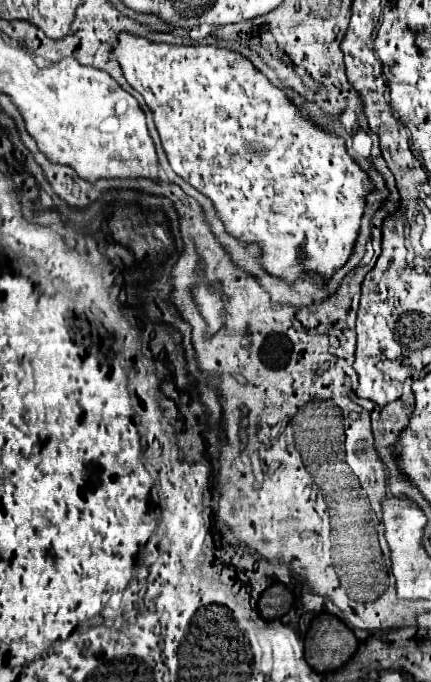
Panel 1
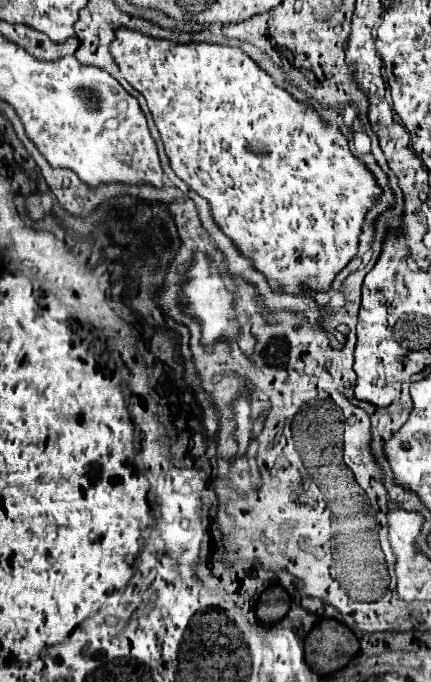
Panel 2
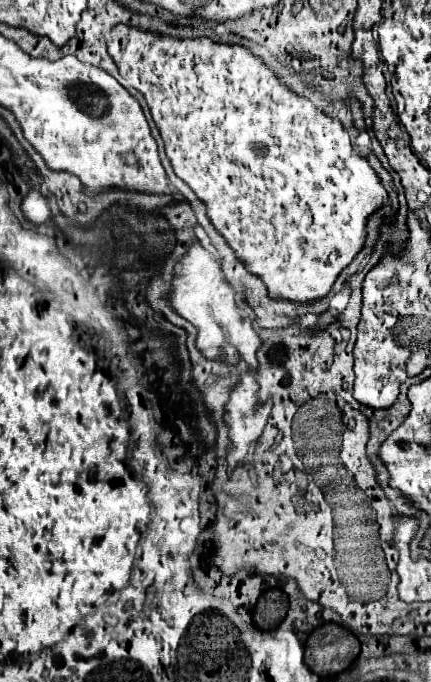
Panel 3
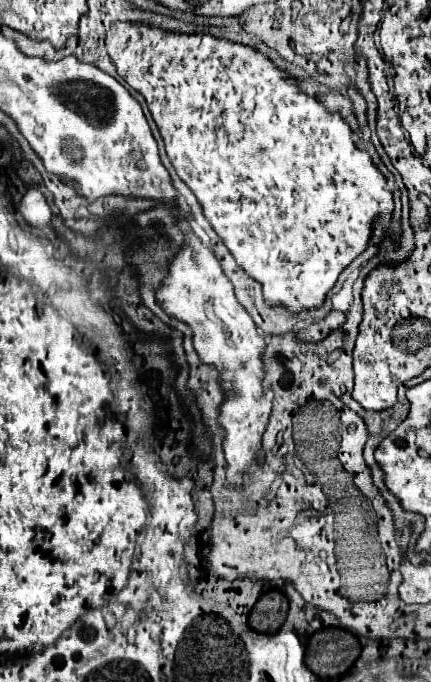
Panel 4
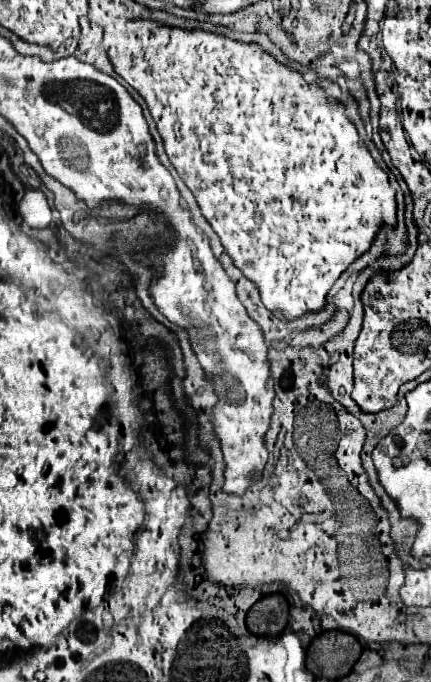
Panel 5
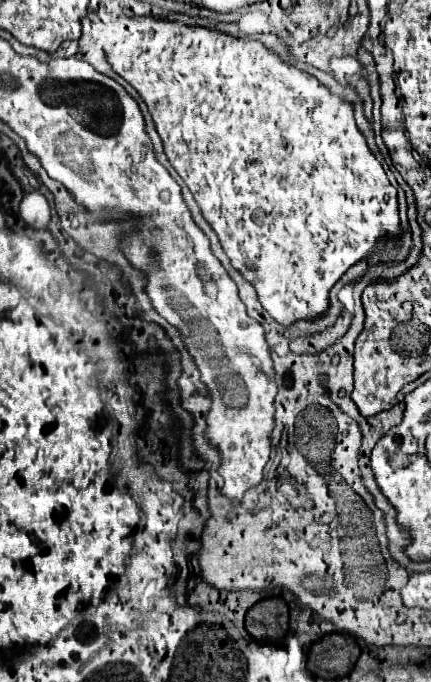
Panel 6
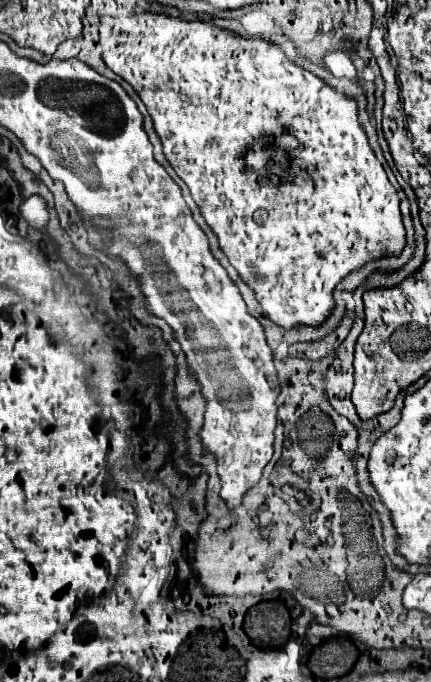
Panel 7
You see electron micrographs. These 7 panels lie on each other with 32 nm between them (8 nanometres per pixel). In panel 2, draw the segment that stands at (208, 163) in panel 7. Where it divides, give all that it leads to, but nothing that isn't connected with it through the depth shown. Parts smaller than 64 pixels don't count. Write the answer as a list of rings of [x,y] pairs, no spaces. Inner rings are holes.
[[[120,28],[116,30],[116,38],[110,44],[110,54],[118,62],[120,72],[128,80],[128,84],[146,98],[152,118],[162,136],[166,154],[170,158],[170,166],[176,172],[176,176],[182,178],[192,190],[196,190],[200,196],[204,196],[210,202],[214,220],[220,224],[222,232],[248,258],[252,258],[254,266],[268,278],[272,288],[284,288],[286,292],[300,292],[300,286],[310,286],[314,290],[328,290],[334,276],[354,258],[366,210],[372,206],[372,196],[378,196],[382,192],[376,186],[376,180],[370,174],[370,170],[350,154],[346,136],[342,136],[342,132],[336,126],[324,124],[310,106],[296,102],[286,90],[278,88],[274,80],[264,70],[260,70],[252,62],[252,58],[246,56],[240,48],[218,46],[218,44],[174,44],[168,40],[152,40],[150,36],[144,36],[140,32]]]

